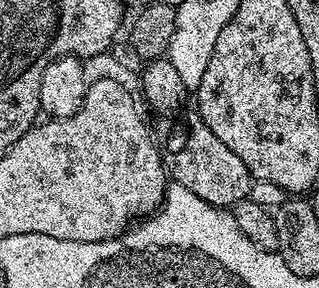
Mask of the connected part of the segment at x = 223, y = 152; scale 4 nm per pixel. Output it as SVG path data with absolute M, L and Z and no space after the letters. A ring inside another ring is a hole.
M185 112L184 118L180 121L180 126L162 141L162 156L165 170L175 184L186 187L186 191L194 191L198 199L206 199L206 203L216 205L220 209L228 209L237 205L239 201L249 200L248 193L254 186L252 172L206 127L206 123L200 118L199 112ZM188 113L188 114L187 114Z

